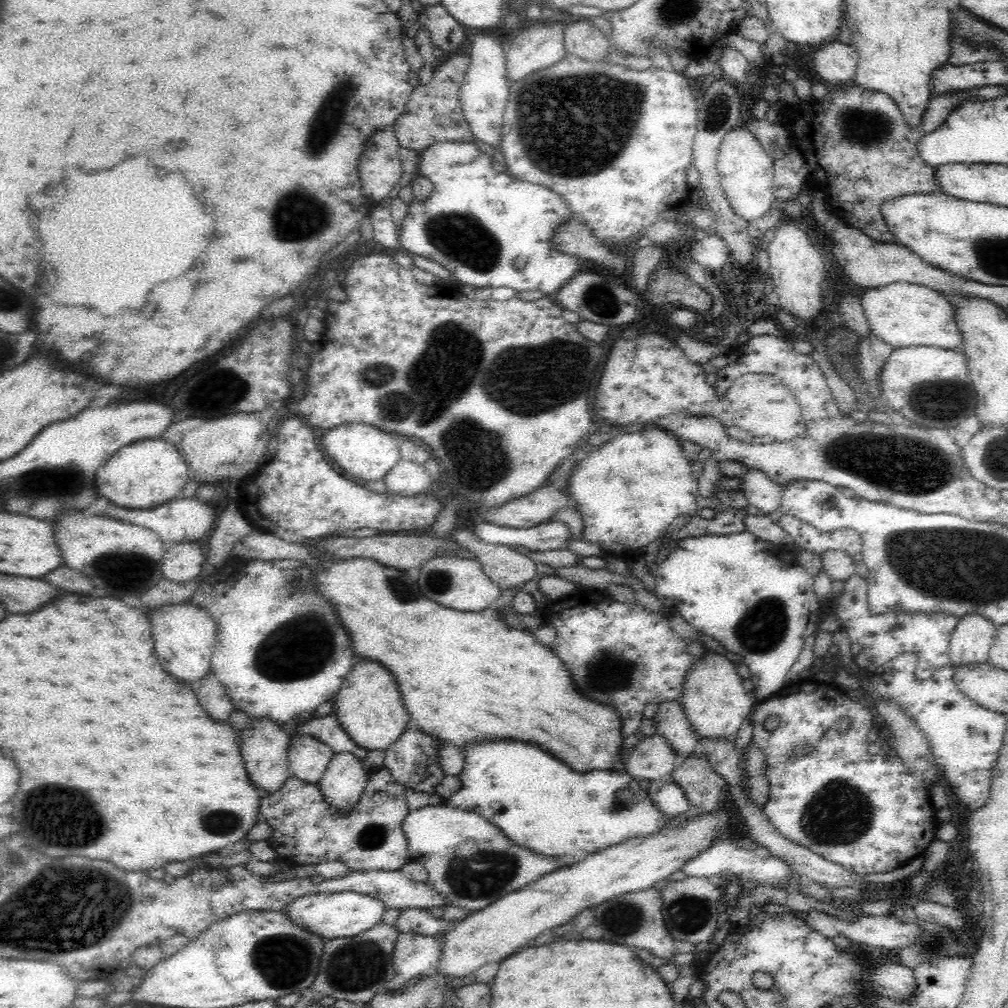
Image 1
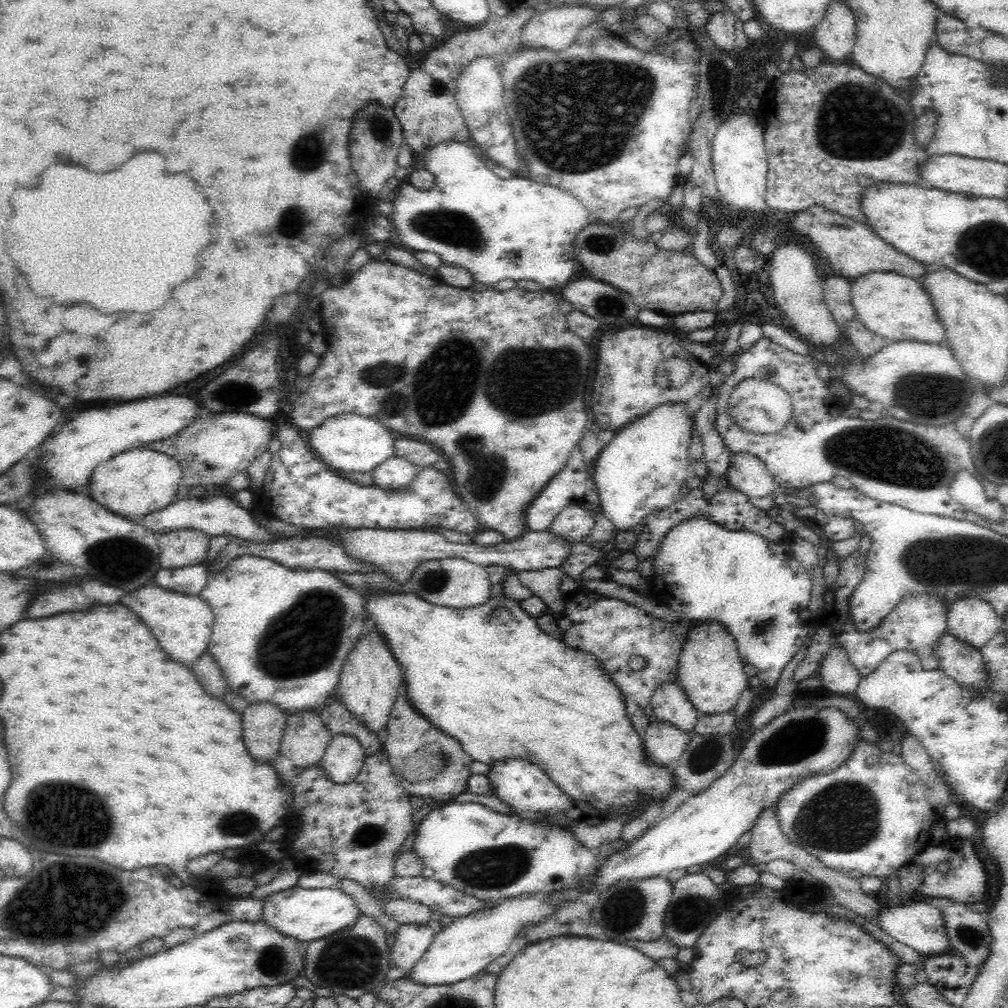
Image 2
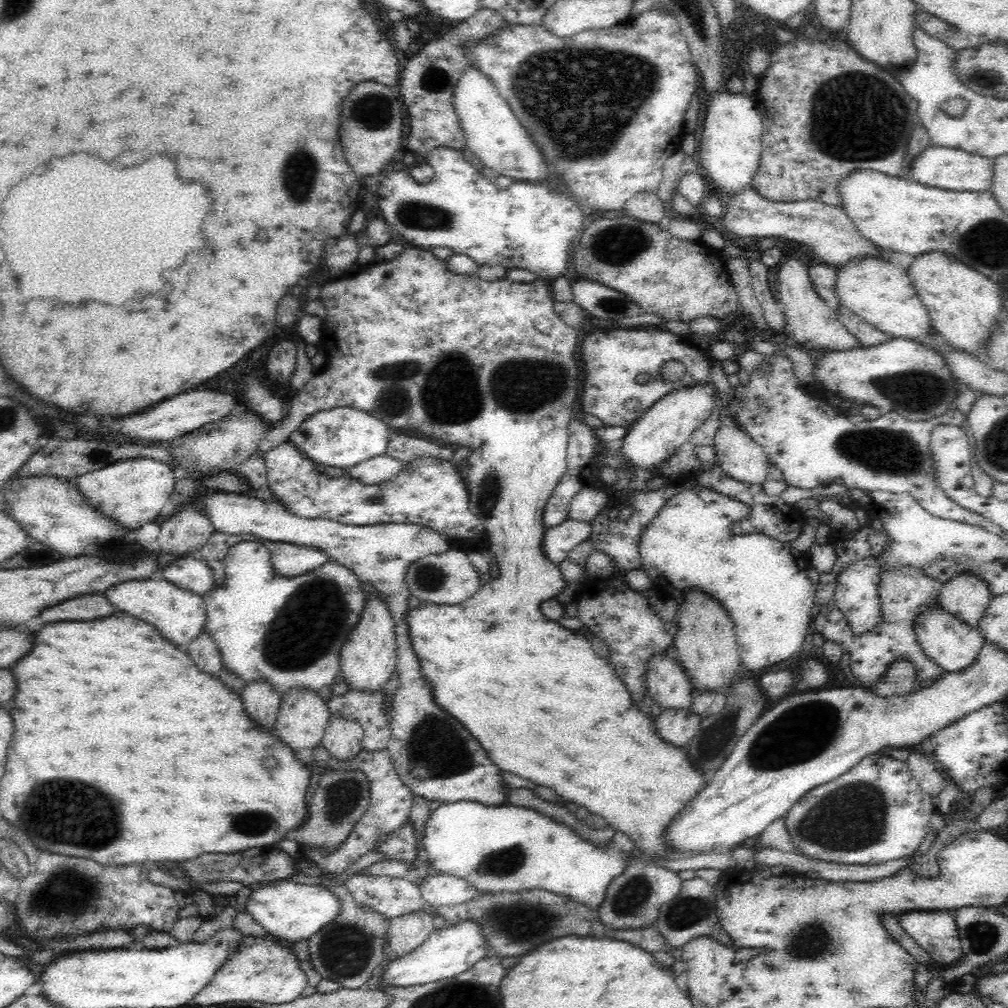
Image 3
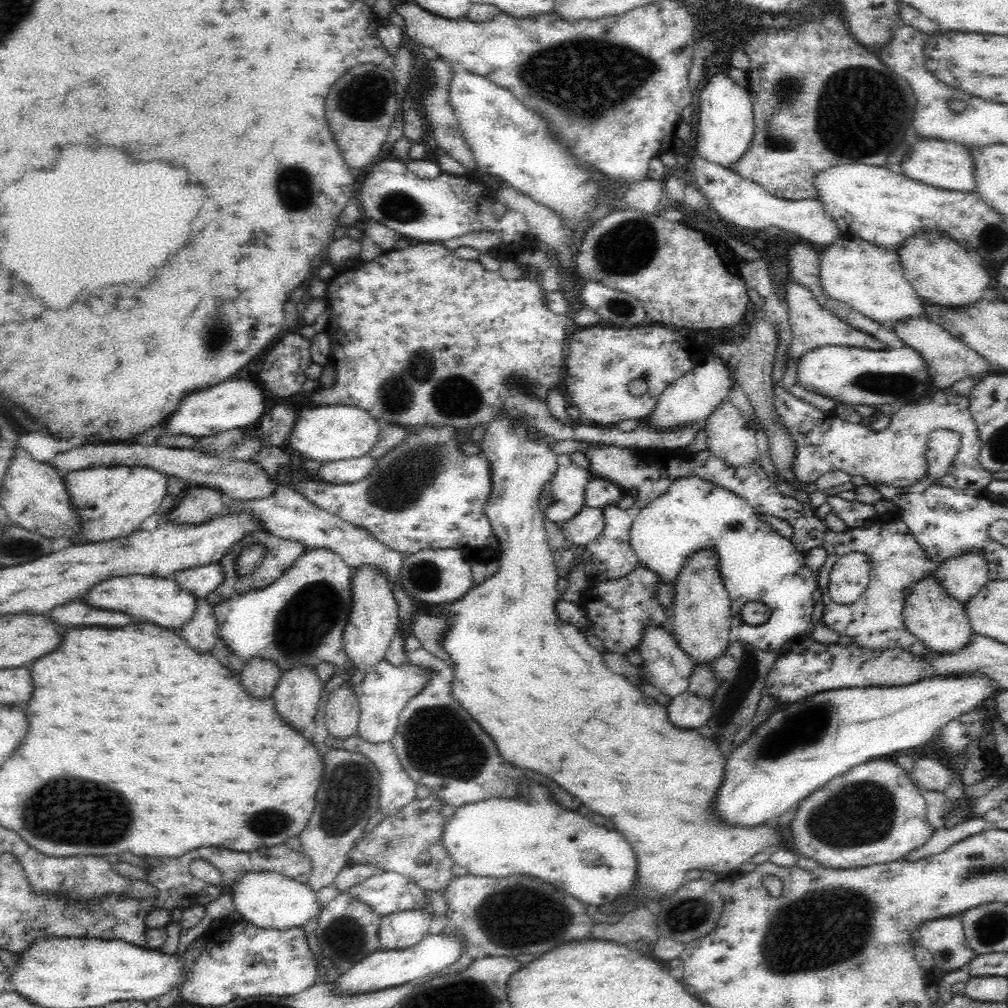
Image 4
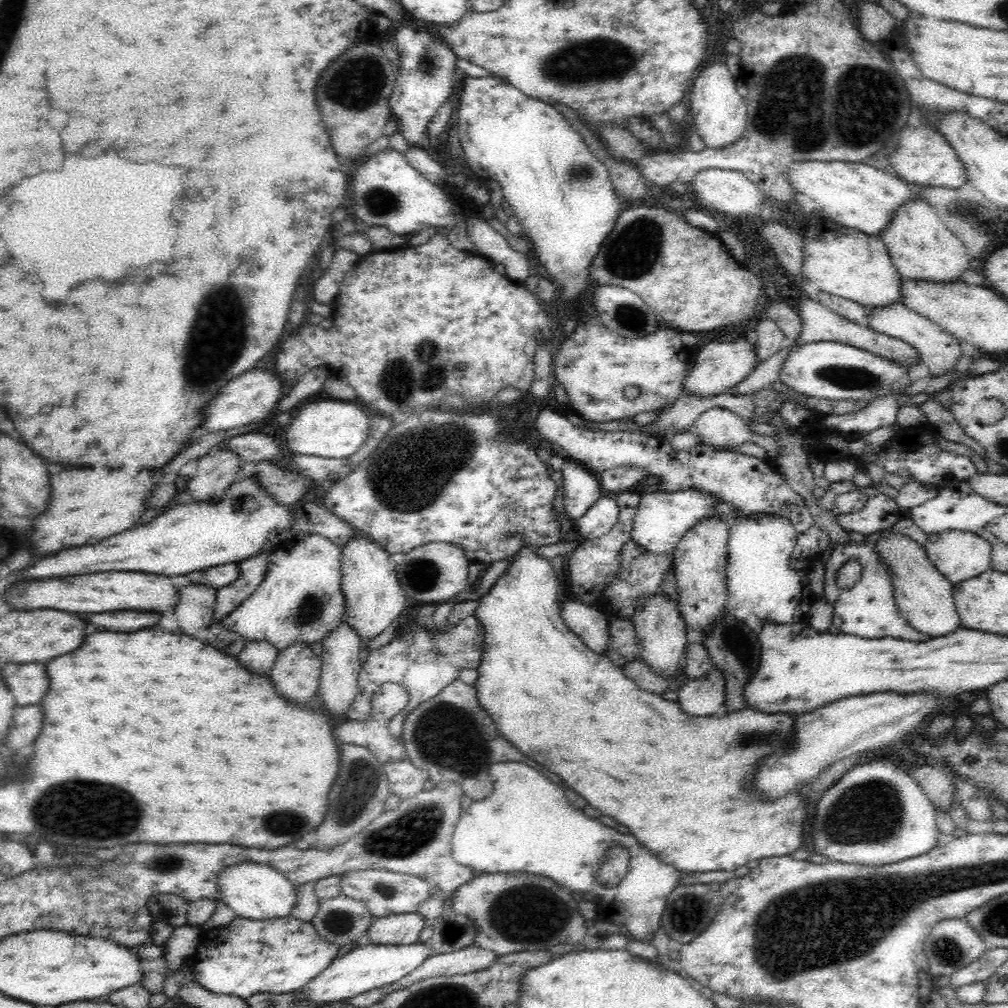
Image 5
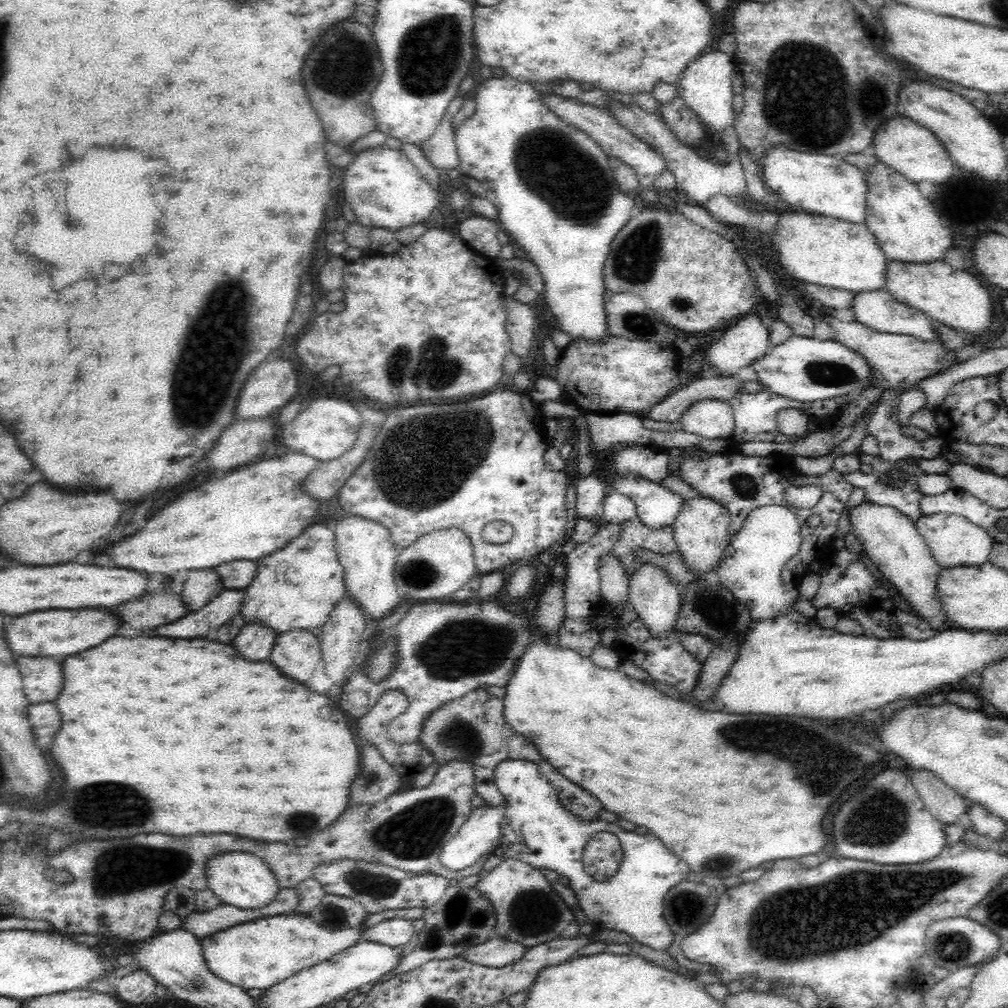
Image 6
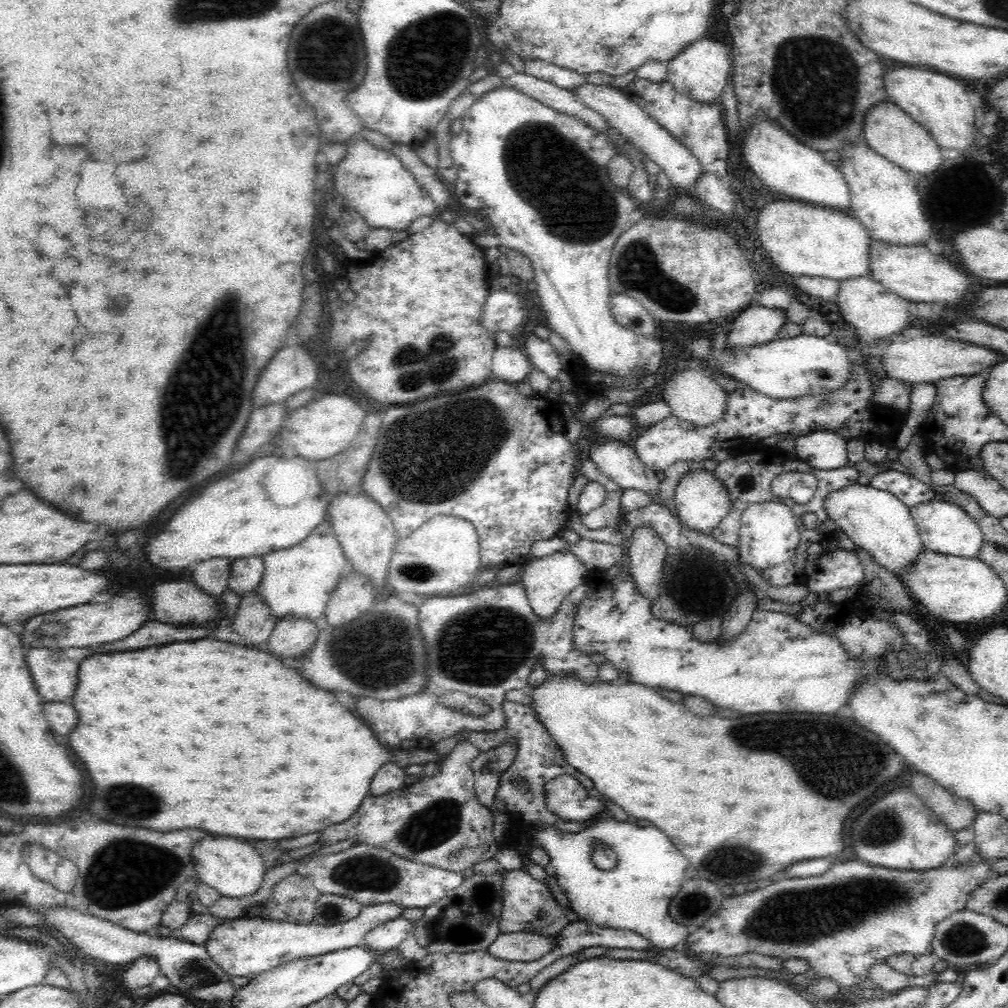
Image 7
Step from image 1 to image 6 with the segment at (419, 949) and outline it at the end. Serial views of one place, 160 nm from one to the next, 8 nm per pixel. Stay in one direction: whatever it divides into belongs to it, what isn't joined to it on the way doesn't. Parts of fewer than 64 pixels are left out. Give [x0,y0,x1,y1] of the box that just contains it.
[364,917,415,948]

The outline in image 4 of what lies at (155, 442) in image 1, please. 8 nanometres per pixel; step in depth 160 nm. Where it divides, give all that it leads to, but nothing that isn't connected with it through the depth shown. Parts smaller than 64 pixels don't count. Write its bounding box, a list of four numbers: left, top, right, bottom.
[64,466,168,540]

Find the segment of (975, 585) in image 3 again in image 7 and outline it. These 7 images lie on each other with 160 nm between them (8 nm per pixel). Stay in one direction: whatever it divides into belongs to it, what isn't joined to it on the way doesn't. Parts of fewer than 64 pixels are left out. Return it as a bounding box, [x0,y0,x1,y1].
[909,501,985,558]

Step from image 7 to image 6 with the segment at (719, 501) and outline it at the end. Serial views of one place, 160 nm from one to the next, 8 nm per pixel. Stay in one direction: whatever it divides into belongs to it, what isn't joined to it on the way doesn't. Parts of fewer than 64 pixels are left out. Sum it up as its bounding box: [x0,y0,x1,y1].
[673,497,730,579]

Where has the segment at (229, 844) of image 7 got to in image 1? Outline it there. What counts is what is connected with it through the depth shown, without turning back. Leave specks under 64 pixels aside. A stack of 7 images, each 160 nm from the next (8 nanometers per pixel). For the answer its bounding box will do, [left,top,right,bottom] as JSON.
[283,891,386,941]

